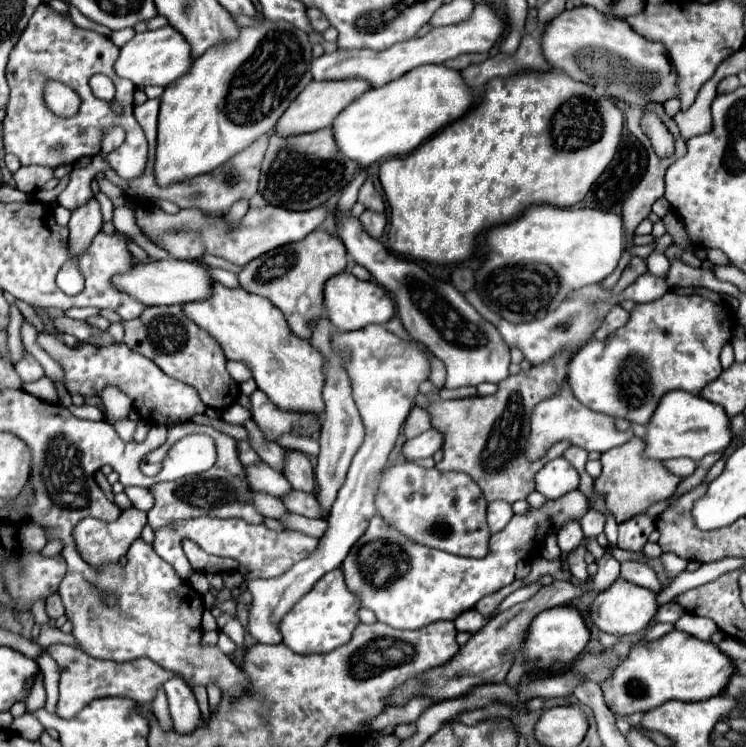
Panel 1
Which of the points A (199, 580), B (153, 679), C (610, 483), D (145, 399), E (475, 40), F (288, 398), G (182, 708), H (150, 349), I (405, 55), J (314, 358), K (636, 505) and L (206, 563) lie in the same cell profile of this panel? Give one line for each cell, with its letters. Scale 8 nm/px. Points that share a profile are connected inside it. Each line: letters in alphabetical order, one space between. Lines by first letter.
A
B
C K
D
E I
F J
G
H
L

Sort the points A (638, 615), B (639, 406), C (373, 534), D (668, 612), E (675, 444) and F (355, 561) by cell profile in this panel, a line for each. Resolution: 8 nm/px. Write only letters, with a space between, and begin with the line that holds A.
A
B
C F
D
E

